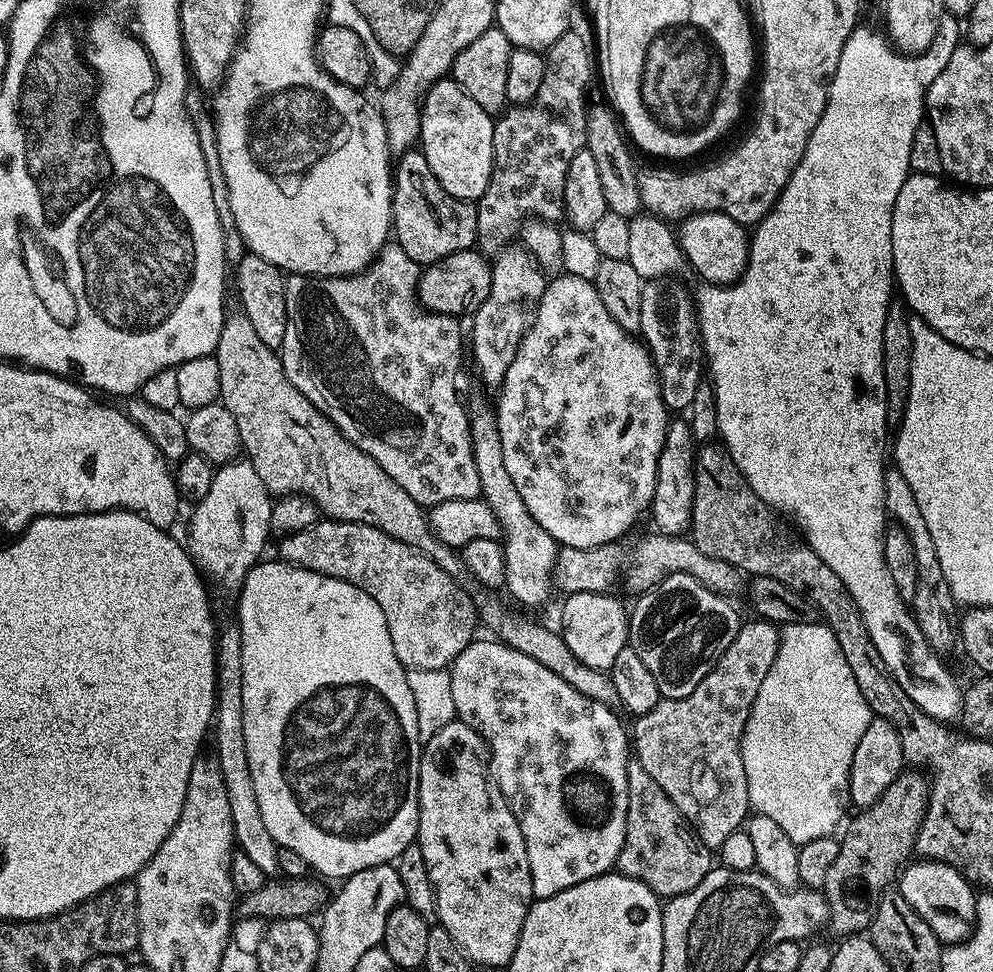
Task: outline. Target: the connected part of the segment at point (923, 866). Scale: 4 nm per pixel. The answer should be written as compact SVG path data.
M913 859L899 869L898 890L902 898L910 902L918 918L922 918L922 922L926 922L926 926L930 926L930 930L934 930L936 937L945 945L959 944L971 935L976 925L977 893L968 879L954 866L943 864L941 860Z

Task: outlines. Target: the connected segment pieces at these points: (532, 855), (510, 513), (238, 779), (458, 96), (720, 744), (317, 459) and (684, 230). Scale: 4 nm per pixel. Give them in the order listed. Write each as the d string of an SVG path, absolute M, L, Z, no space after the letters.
M473 639L450 665L456 714L463 724L475 730L488 745L490 768L494 773L496 786L508 799L508 805L512 807L514 818L522 830L522 838L526 842L533 897L536 900L550 898L578 882L586 882L616 868L616 859L620 856L622 846L618 846L618 850L604 846L582 846L576 824L572 824L572 820L568 820L568 812L564 812L564 800L560 800L560 784L564 784L564 776L568 776L568 772L572 772L572 766L578 766L578 762L629 760L630 736L607 703L591 700L553 671L546 670L542 662L534 662L534 658L518 654L518 650L500 643L499 640L480 639Z
M494 422L473 423L471 429L472 453L474 454L474 466L478 466L480 496L494 510L502 529L507 595L517 605L528 610L536 610L532 608L546 603L552 588L554 592L554 573L558 555L556 539L546 534L546 530L542 530L538 522L534 522L530 510L526 510L526 502L522 502L522 494L518 494L517 488L514 487L514 482L509 472L506 471L506 458L502 458L502 438L496 424Z
M232 622L232 624L219 625L216 633L216 714L214 717L214 736L216 732L216 753L214 759L220 765L220 773L226 782L226 798L230 798L230 818L232 819L232 834L235 843L238 845L239 851L244 852L249 858L250 862L254 862L254 866L258 866L258 870L262 870L265 877L272 878L280 872L278 866L278 846L274 842L274 838L270 834L270 830L266 830L266 822L262 819L262 810L258 806L258 797L254 794L254 778L250 775L250 758L246 758L246 734L242 734L242 634L240 633L239 623Z
M445 78L437 81L425 92L420 105L420 139L426 162L442 182L442 186L454 198L469 202L479 201L480 195L492 180L492 143L494 120L470 94L466 94L455 80Z
M752 618L749 624L748 621L741 623L734 642L726 646L722 658L718 658L710 674L706 674L706 678L702 678L702 682L694 686L694 694L673 700L660 699L654 710L635 717L636 725L630 728L635 759L640 760L650 773L650 778L654 778L654 782L658 782L662 790L666 790L670 802L678 806L685 821L707 848L720 849L722 842L726 842L730 834L745 827L750 815L746 766L742 766L740 739L746 730L754 698L758 698L762 681L766 674L770 674L770 666L774 666L779 646L780 628L777 625L759 618Z
M243 310L229 311L224 318L222 334L218 334L218 346L214 357L218 364L220 379L219 403L234 416L238 424L238 434L243 455L258 470L258 478L268 487L269 493L276 496L289 496L298 492L309 496L321 511L333 520L345 520L351 524L374 526L390 538L410 546L416 552L429 556L433 562L453 578L465 575L464 557L449 544L443 544L432 531L430 516L427 511L368 452L364 452L357 444L351 444L339 429L327 420L320 411L307 400L303 394L286 378L284 364L279 355L258 338L254 326L250 326L250 318L246 318Z
M696 212L693 216L685 216L679 228L678 247L683 259L687 263L689 260L693 270L701 276L701 281L709 284L734 284L739 280L748 264L750 236L745 225L734 222L734 218L721 212Z

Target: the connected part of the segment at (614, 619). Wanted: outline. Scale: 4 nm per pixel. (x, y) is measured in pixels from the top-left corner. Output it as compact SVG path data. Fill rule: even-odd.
M580 591L569 593L562 606L560 633L572 654L596 670L609 671L618 653L628 643L628 612L609 593Z

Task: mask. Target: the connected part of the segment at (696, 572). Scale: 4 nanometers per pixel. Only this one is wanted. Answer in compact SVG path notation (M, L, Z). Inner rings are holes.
M655 535L646 537L637 546L636 553L632 556L632 565L628 568L628 584L636 591L636 594L647 592L655 584L662 583L674 574L686 574L705 584L711 592L729 594L728 592L735 588L738 570L734 566L730 566L730 562L722 562L718 558L710 558L706 554L702 554L702 550L698 550L698 546L683 535Z

